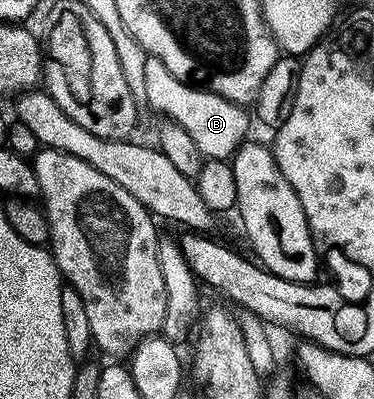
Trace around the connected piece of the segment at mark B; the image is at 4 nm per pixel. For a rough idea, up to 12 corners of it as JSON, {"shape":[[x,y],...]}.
{"shape":[[148,56],[150,108],[183,127],[206,158],[248,138],[244,106],[179,81]]}

